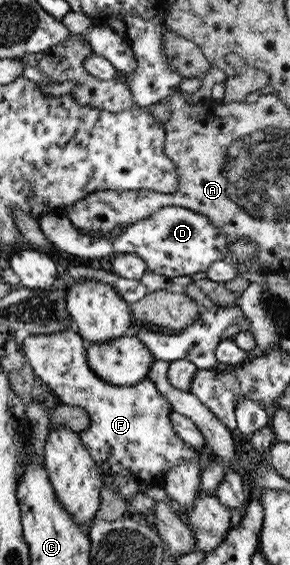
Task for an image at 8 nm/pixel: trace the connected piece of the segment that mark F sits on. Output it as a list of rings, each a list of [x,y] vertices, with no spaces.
[[[74,329],[63,333],[52,334],[22,334],[21,352],[28,361],[35,377],[42,380],[45,388],[55,396],[62,405],[79,406],[89,416],[88,428],[78,433],[78,438],[86,452],[90,454],[92,462],[100,470],[102,483],[110,488],[114,494],[122,498],[122,502],[128,506],[130,498],[138,492],[152,488],[152,486],[163,486],[164,474],[172,468],[176,468],[180,462],[198,462],[199,452],[193,447],[182,442],[174,429],[170,426],[168,412],[173,412],[168,401],[158,392],[154,384],[148,380],[142,380],[133,386],[113,386],[102,381],[86,363],[84,357],[85,341]]]

